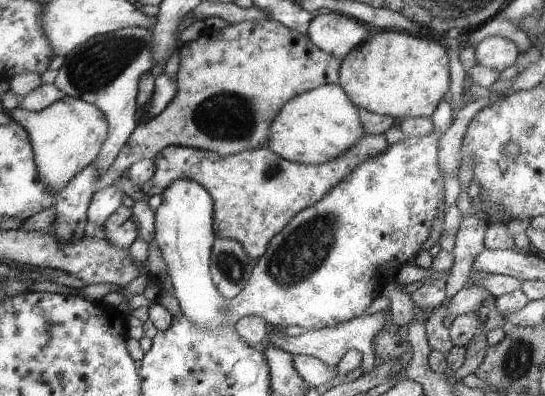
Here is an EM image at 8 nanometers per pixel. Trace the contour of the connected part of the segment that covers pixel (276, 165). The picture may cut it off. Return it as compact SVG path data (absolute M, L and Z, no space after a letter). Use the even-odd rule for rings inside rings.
M365 134L365 137L359 137L355 141L355 145L349 147L345 153L341 153L339 157L335 157L335 159L331 159L331 161L327 161L327 163L322 163L321 165L305 165L290 162L275 155L267 147L222 156L209 150L169 145L156 153L156 170L145 183L140 185L140 188L141 193L149 198L151 195L161 195L167 185L176 179L188 179L198 183L209 192L212 199L213 235L216 238L227 238L238 241L241 247L243 247L243 251L250 258L254 258L264 255L269 240L289 223L293 215L297 215L299 211L303 211L309 205L317 203L325 193L332 187L335 187L346 175L349 175L351 170L355 169L357 165L361 165L363 161L367 161L367 159L379 155L381 151L385 151L387 144L388 142L382 134Z

